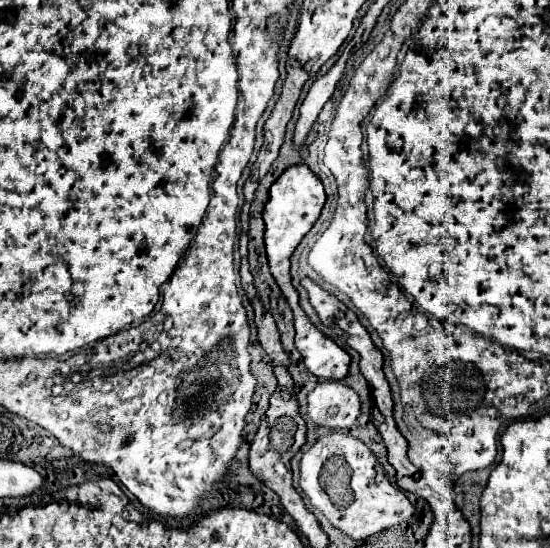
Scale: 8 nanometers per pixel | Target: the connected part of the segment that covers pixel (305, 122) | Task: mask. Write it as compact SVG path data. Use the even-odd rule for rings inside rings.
M355 34L353 39L351 39L345 49L343 49L339 61L329 69L329 73L325 73L323 77L319 77L319 79L311 85L311 89L309 89L309 93L307 93L307 97L305 97L305 101L303 101L303 105L301 105L301 115L299 115L299 121L297 121L297 127L295 127L295 139L293 139L293 141L295 141L295 147L301 147L301 145L303 145L305 137L307 137L307 133L311 131L311 125L315 123L315 119L317 119L317 115L321 113L323 105L331 99L331 95L333 95L333 91L335 91L335 85L337 85L337 81L339 81L341 75L343 75L345 63L347 63L347 59L349 59L349 55L352 55L353 51L355 51L355 45L357 45L359 41L361 42L361 35Z

